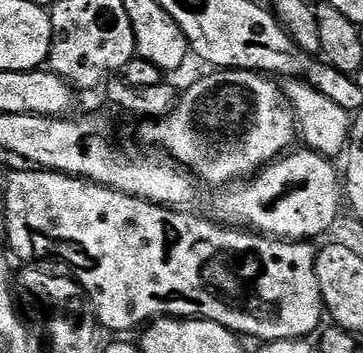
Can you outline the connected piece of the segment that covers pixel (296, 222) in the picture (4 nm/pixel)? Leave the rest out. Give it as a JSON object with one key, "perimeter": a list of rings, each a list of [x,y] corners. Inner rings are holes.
{"perimeter":[[[309,147],[301,148],[287,152],[253,177],[219,192],[222,194],[214,201],[217,220],[288,241],[315,239],[328,232],[338,217],[338,208],[344,205],[340,173],[334,170],[335,162],[331,158]]]}

